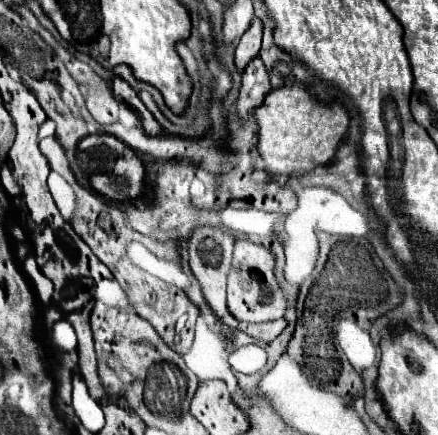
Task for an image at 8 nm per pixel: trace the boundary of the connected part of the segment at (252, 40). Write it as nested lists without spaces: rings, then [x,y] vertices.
[[[253,18],[249,30],[241,36],[237,50],[235,50],[235,68],[239,72],[243,72],[247,68],[247,62],[251,62],[251,58],[255,58],[255,54],[259,54],[261,34],[263,34],[263,22]]]

